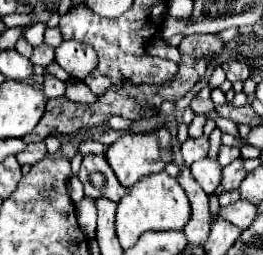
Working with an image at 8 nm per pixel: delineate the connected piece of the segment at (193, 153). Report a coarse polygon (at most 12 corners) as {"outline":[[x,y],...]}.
{"outline":[[187,138],[181,154],[187,164],[205,158],[209,138]]}

